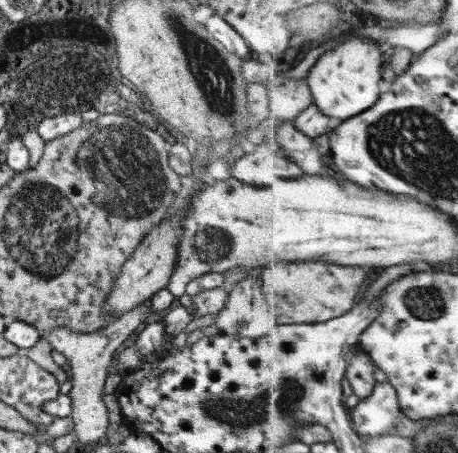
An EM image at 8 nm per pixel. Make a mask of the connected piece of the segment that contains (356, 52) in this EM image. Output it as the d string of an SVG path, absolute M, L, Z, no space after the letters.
M365 37L343 41L341 45L325 51L308 75L315 103L328 116L344 121L371 110L385 89L383 65L388 63L388 58L388 50L383 45Z

